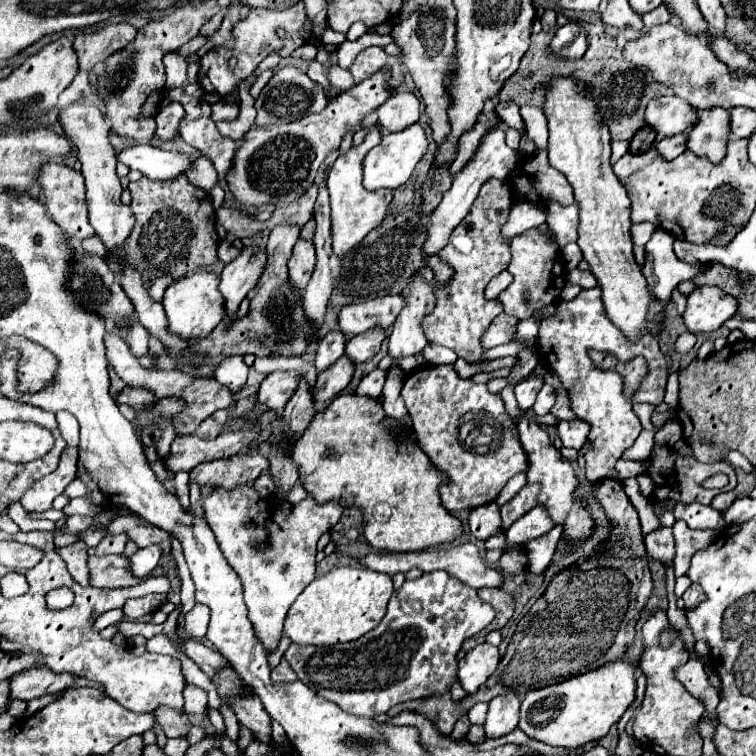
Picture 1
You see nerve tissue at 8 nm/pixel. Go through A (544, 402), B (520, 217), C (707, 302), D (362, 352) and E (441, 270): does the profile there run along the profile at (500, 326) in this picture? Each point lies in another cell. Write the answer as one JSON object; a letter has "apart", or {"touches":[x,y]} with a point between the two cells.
{"A":"apart","B":"apart","C":"apart","D":"apart","E":"apart"}

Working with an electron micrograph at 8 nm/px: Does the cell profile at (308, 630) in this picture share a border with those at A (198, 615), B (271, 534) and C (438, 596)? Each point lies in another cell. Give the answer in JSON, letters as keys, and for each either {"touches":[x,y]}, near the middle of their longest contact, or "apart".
{"A":"apart","B":{"touches":[293,603]},"C":{"touches":[353,639]}}

